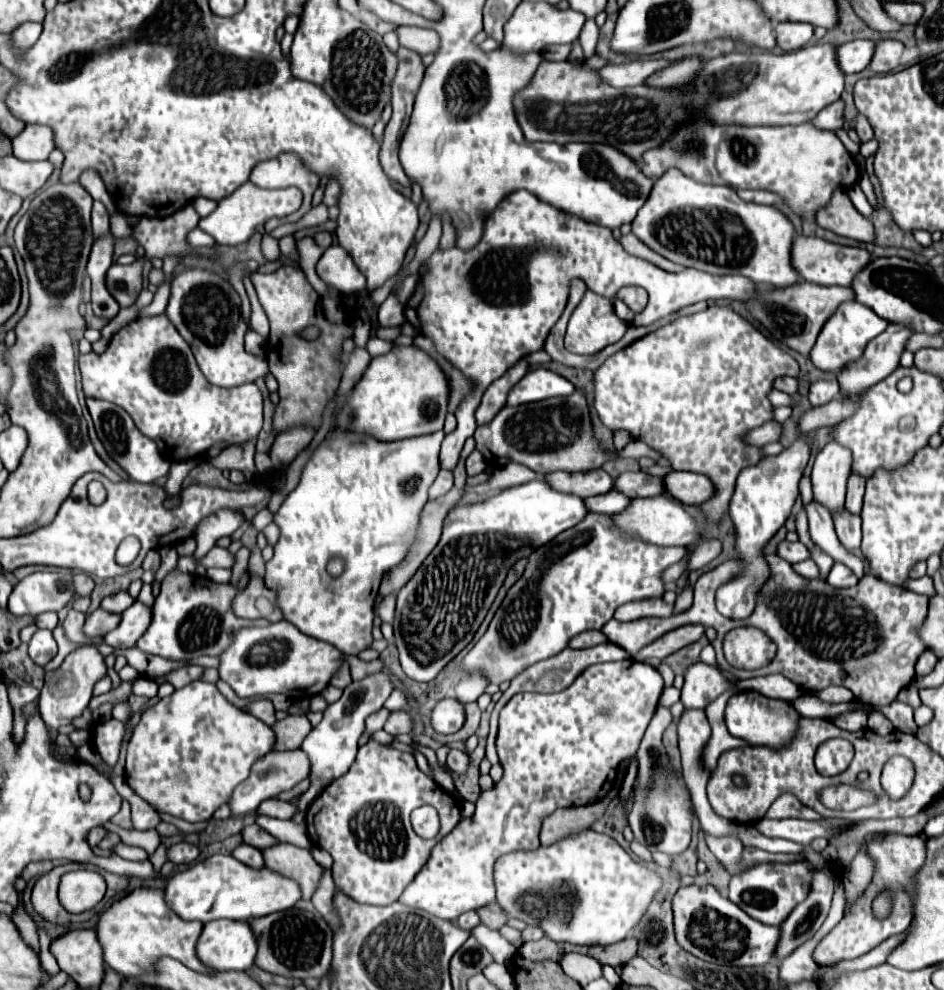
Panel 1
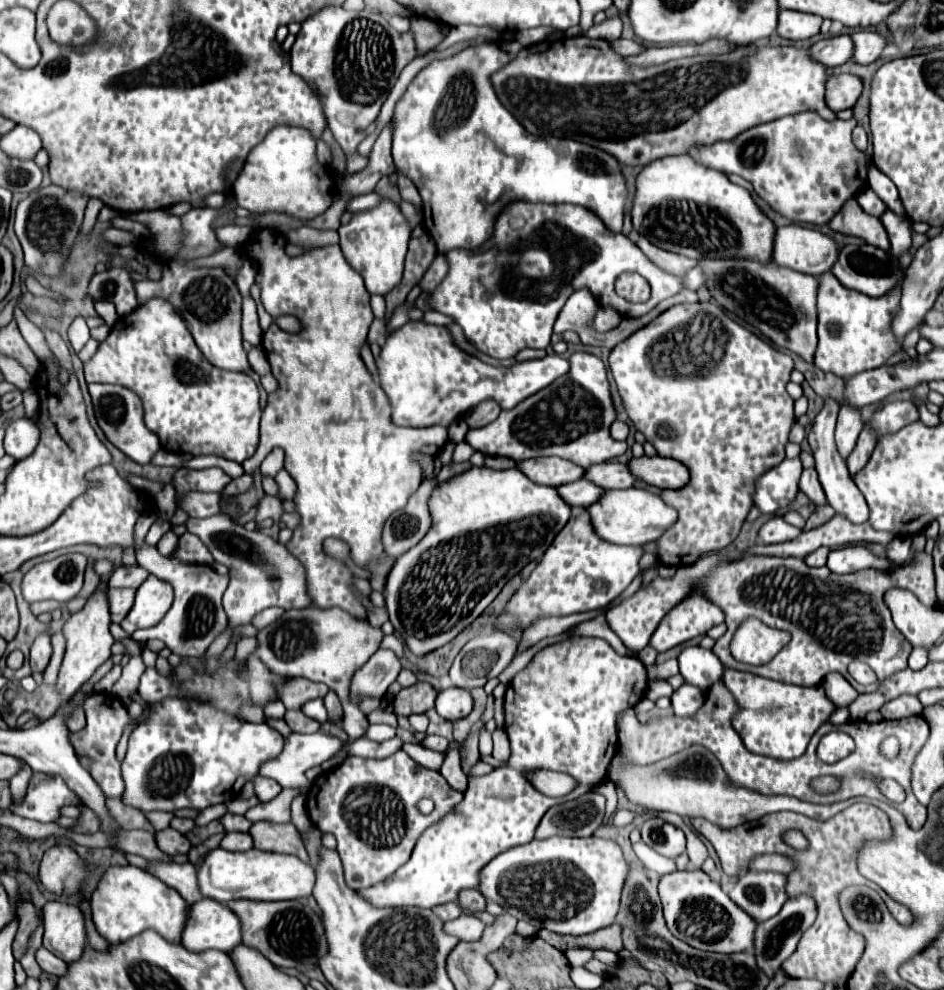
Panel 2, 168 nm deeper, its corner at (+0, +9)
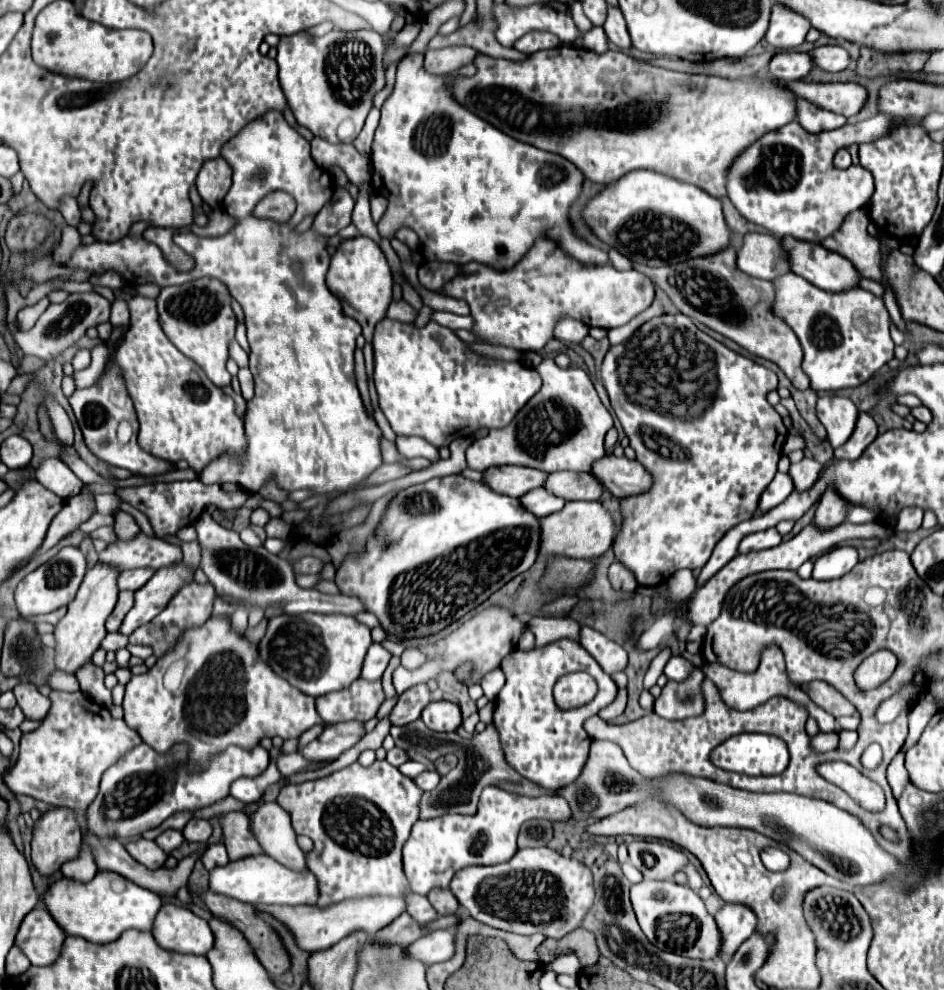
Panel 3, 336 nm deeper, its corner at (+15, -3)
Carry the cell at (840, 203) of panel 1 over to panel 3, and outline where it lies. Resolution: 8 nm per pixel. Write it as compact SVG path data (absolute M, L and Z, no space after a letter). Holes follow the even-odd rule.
M858 209L844 217L844 223L836 233L826 237L820 245L844 255L846 259L852 259L856 263L862 277L880 281L880 241L870 237L866 231L866 225L870 223L870 217L864 209Z

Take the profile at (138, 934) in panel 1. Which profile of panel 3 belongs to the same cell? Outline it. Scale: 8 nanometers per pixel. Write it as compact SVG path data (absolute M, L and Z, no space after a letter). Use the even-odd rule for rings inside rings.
M98 871L88 883L68 883L68 879L60 879L48 889L44 903L66 935L78 935L100 945L116 941L132 927L138 931L152 931L154 919L162 907L162 899L154 891L108 871Z

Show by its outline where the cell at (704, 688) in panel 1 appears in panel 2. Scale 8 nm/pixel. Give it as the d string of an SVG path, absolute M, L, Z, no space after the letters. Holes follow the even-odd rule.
M685 647L679 655L681 675L687 683L707 689L723 677L723 663L711 649L703 647Z

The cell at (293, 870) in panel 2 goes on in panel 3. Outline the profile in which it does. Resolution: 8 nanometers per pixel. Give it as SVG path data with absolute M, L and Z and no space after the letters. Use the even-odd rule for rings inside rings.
M254 855L248 859L240 859L240 861L230 861L224 867L214 867L208 875L208 889L212 893L226 895L226 897L238 899L242 903L250 903L250 905L312 905L312 903L316 903L316 879L314 879L314 875L310 871L308 871L308 875L300 875L300 873L280 865L278 861L274 861L268 855Z

